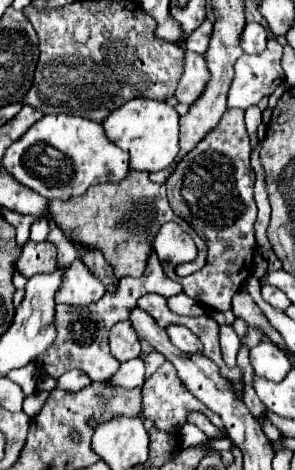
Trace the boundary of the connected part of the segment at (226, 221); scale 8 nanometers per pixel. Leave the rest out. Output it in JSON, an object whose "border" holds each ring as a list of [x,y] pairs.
{"border":[[[227,111],[221,117],[221,125],[217,125],[213,131],[209,131],[203,141],[197,143],[197,147],[187,153],[173,169],[173,173],[167,179],[167,197],[171,203],[171,209],[183,217],[195,233],[207,243],[209,253],[207,253],[207,263],[203,269],[195,271],[191,277],[181,277],[183,291],[197,299],[201,305],[211,307],[215,311],[227,311],[231,309],[231,297],[239,291],[239,287],[245,283],[241,273],[243,269],[251,267],[251,259],[257,249],[255,241],[255,219],[257,219],[257,205],[253,199],[253,181],[255,173],[249,165],[249,155],[251,155],[251,145],[247,127],[245,127],[245,111]]]}

